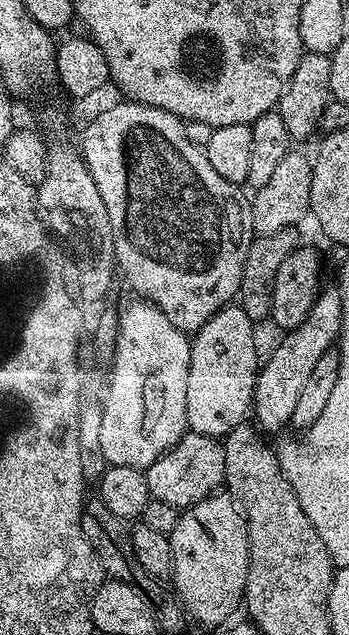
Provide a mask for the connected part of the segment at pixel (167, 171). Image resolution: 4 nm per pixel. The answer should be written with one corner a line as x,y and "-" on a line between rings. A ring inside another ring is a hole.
120,102
124,103
116,103
113,107
106,108
101,115
96,115
89,121
88,128
84,131
84,143
82,142
84,163
88,166
90,177
94,177
94,185
98,185
98,193
102,193
102,201
106,201
106,213
110,213
116,265
119,274
124,274
125,281
136,290
135,294
162,309
162,313
166,313
166,318
170,320
170,325
185,333
195,333
202,325
206,325
206,321
210,321
210,317
214,317
214,313
229,306
237,298
242,281
242,265
246,261
248,246
254,238
252,205
249,196
244,196
240,192
243,190
237,184
226,181
226,177
218,177
218,172
210,166
210,161
205,157
204,149
190,141
187,126
177,115
145,103

